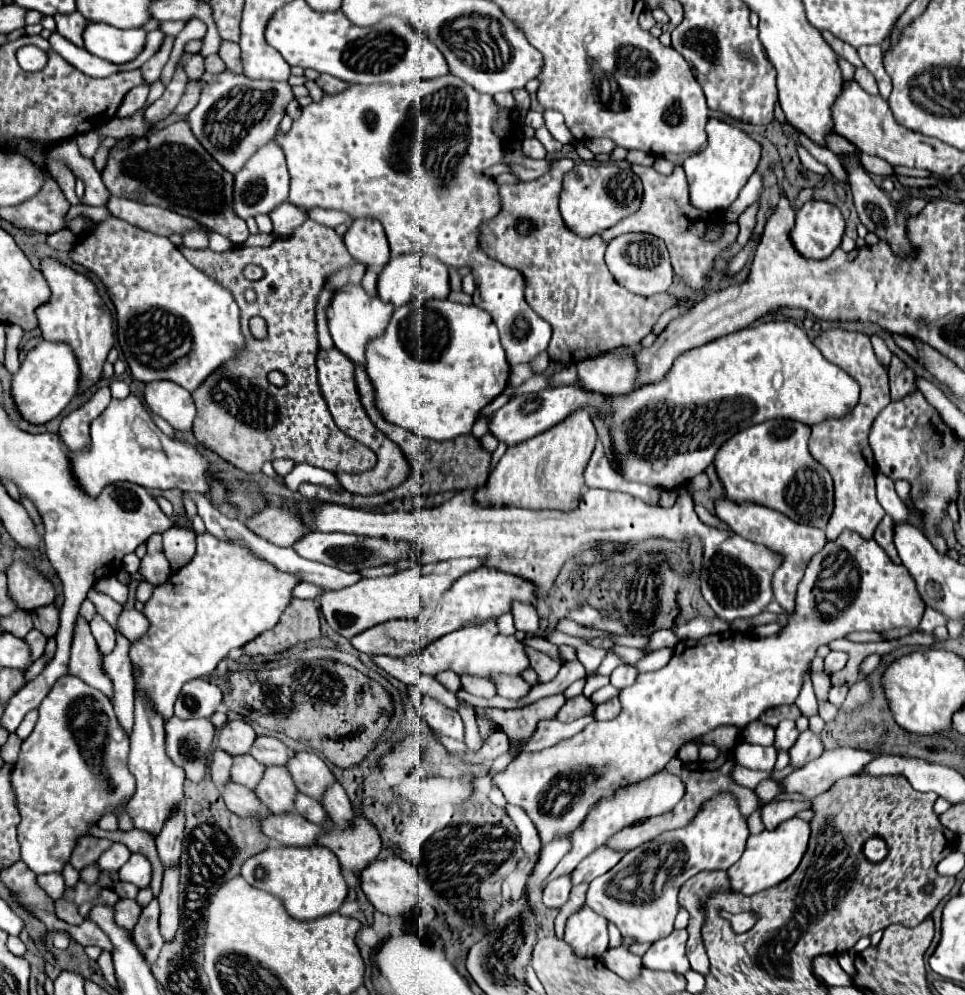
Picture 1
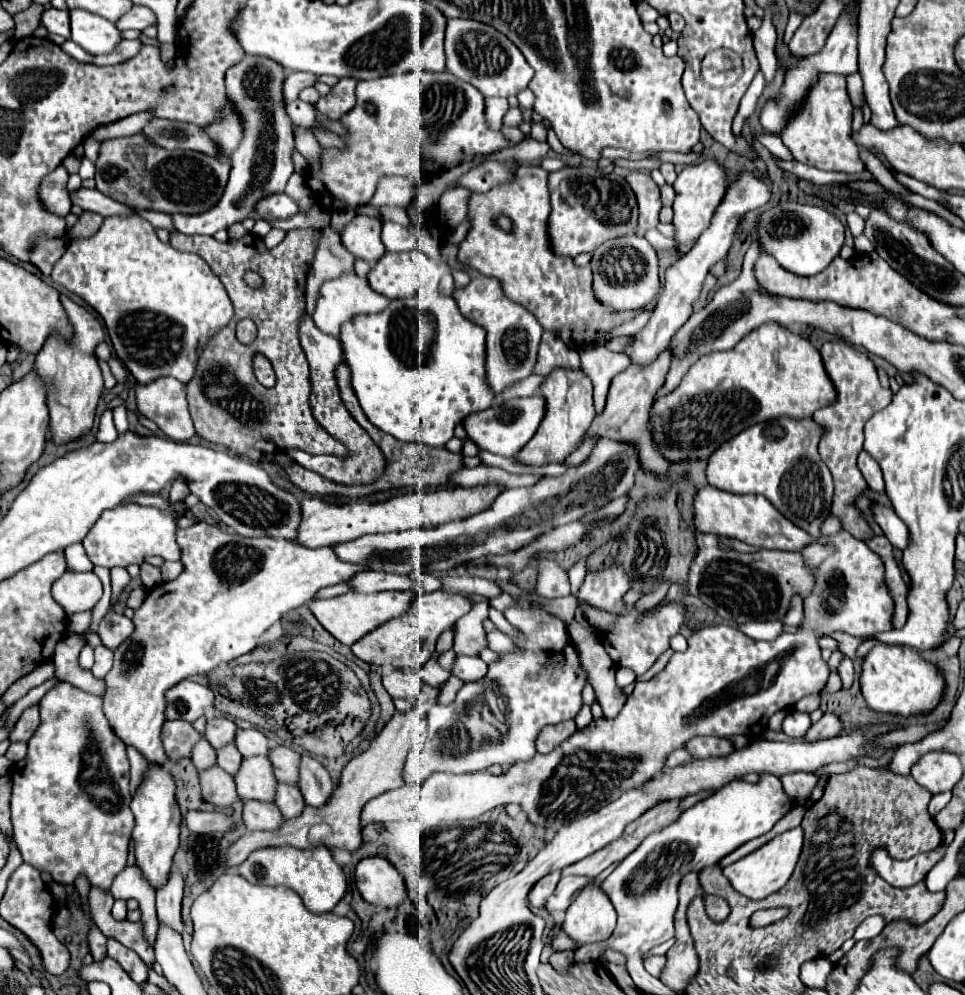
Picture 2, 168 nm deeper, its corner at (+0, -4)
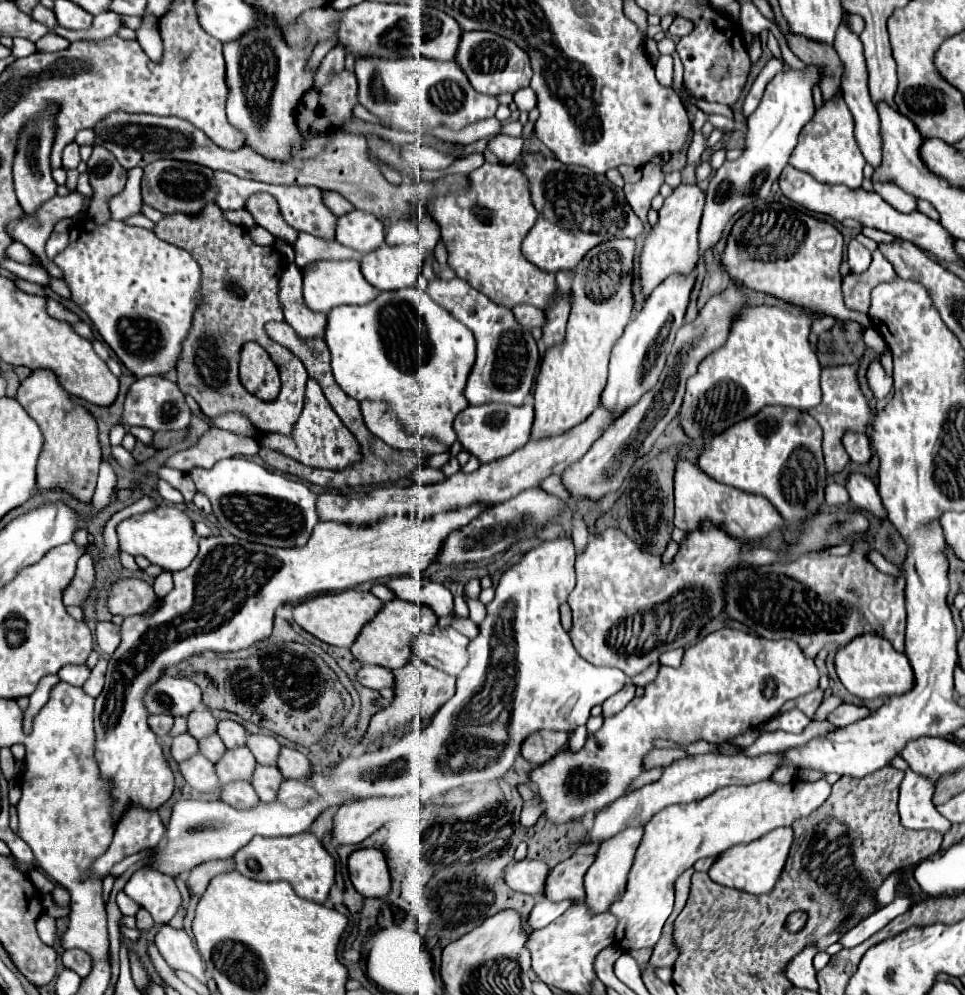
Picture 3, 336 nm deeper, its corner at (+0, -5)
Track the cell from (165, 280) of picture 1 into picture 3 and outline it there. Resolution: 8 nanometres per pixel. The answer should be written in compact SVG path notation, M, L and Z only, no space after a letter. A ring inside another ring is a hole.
M81 218L71 226L69 236L69 246L57 254L53 262L63 272L63 280L71 290L71 300L87 312L103 340L137 378L171 372L177 366L183 342L191 330L191 320L203 300L201 266L183 248L175 248L159 240L155 232L129 226L123 220L109 220L97 226L89 218Z

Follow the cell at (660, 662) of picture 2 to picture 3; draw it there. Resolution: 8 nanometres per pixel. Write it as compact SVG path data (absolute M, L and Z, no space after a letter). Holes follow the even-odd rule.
M655 662L655 664L651 664L645 672L641 672L637 678L633 678L633 684L635 686L645 686L647 682L651 682L655 676L657 676L657 668L659 668L660 663Z

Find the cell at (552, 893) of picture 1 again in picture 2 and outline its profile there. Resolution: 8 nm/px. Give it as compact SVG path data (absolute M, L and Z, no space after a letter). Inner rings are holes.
M551 871L551 873L547 873L543 879L539 879L539 883L535 883L535 887L529 891L529 897L527 897L529 903L531 903L533 907L541 909L543 903L545 903L545 899L555 891L559 879L561 879L559 871Z

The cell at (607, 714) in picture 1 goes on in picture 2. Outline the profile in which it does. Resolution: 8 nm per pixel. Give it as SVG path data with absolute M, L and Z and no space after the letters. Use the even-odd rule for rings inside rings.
M573 619L571 623L567 623L567 631L579 651L583 665L591 675L591 685L595 689L597 701L605 717L617 717L627 701L627 695L615 683L617 665L611 663L611 657L607 657L607 651L603 649L603 645L593 639L589 627Z

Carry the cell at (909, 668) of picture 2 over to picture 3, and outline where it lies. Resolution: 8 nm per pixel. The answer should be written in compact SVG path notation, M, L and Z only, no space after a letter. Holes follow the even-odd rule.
M865 634L851 640L835 656L835 666L845 688L861 700L891 698L909 692L915 686L913 668L903 652L897 652L885 638L875 634Z

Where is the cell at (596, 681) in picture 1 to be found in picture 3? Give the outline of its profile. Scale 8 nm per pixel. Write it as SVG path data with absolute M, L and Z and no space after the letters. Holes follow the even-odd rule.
M579 726L579 728L573 730L573 734L569 738L569 748L571 750L581 750L583 744L585 744L585 740L587 740L587 728L585 726Z

